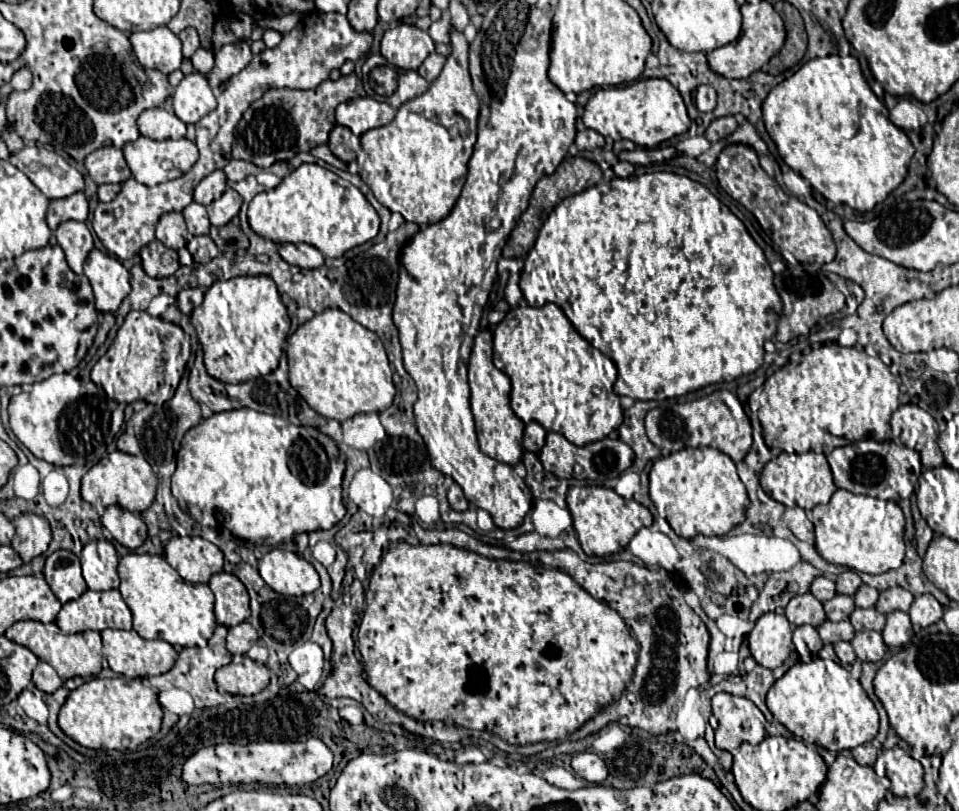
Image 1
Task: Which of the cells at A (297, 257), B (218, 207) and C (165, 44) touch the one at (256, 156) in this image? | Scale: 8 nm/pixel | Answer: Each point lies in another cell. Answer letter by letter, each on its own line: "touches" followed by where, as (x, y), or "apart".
A: apart
B: apart
C: apart

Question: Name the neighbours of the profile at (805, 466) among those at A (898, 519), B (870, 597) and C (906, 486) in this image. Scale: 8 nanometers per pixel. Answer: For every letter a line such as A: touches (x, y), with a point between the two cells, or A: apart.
A: touches (825, 503)
B: apart
C: touches (831, 472)

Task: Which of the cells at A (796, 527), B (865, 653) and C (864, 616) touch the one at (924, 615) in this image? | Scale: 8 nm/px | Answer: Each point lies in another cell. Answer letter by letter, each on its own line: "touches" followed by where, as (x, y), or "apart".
A: apart
B: apart
C: apart

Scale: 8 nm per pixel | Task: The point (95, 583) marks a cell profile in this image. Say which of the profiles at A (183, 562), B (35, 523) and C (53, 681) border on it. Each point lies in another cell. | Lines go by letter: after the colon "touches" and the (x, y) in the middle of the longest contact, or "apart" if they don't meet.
A: apart
B: apart
C: apart

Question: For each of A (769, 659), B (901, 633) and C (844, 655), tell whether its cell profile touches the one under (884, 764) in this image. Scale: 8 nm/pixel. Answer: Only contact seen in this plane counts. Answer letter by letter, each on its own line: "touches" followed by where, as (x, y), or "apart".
A: apart
B: apart
C: apart

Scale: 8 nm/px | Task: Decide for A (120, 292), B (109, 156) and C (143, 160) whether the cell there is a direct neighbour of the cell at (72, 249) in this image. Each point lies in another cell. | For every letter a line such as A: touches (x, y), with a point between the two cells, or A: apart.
A: touches (86, 258)
B: apart
C: apart

